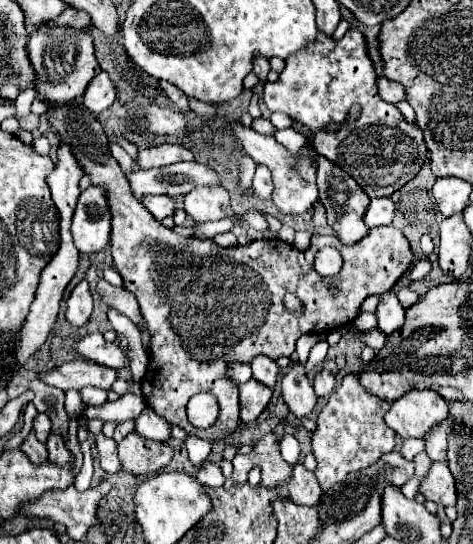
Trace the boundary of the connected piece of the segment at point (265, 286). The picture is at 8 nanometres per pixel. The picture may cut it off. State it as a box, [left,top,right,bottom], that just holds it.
[50,102,412,440]

